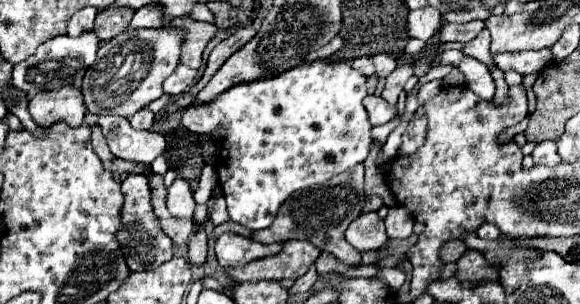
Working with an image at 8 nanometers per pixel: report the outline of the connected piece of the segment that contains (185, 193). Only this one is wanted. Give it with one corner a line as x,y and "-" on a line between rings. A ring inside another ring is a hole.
177,177
173,185
169,187
167,195
167,209
171,211
173,217
179,219
193,219
193,209
195,209
195,199
189,183
183,177

